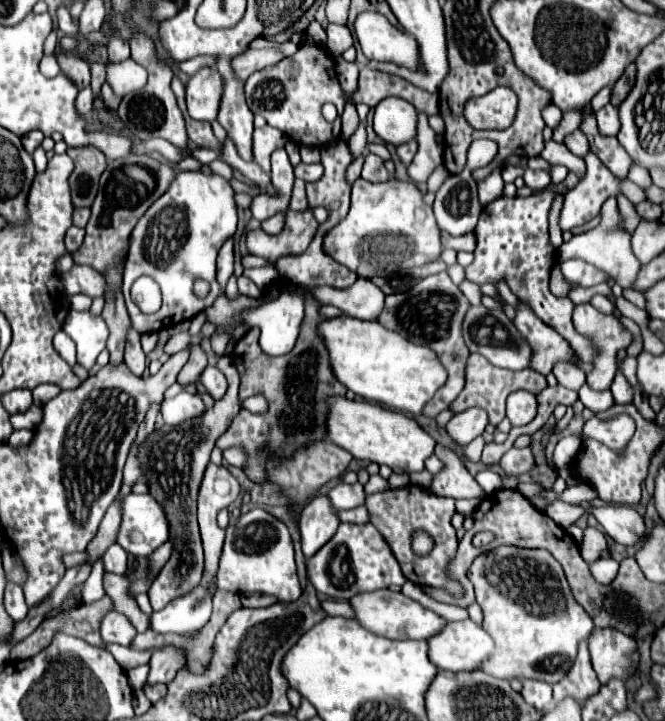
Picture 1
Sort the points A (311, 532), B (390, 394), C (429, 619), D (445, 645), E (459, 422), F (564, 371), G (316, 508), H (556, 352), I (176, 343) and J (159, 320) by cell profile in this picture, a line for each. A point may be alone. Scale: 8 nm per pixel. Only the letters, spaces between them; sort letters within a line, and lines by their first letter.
A G
B
C
D
E
F
H
I
J

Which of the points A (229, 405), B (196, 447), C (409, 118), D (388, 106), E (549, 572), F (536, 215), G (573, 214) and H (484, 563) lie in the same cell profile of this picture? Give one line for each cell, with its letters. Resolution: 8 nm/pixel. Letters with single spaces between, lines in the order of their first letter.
A B
C D
E H
F
G

